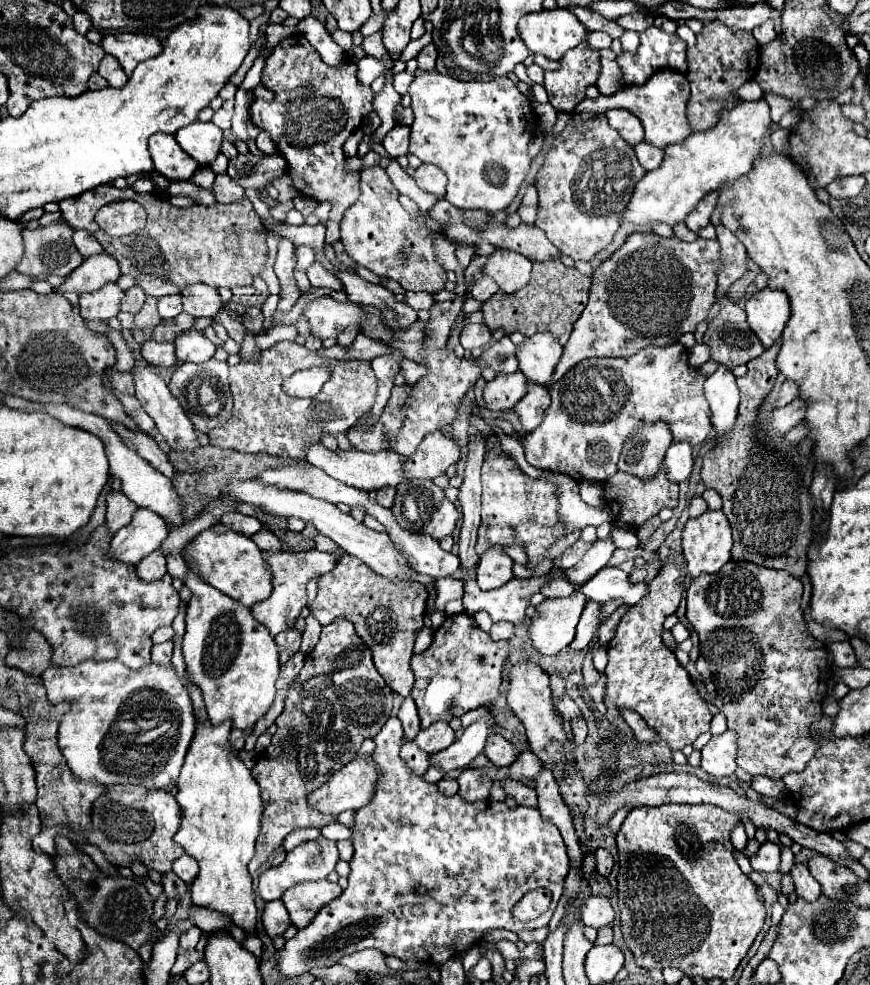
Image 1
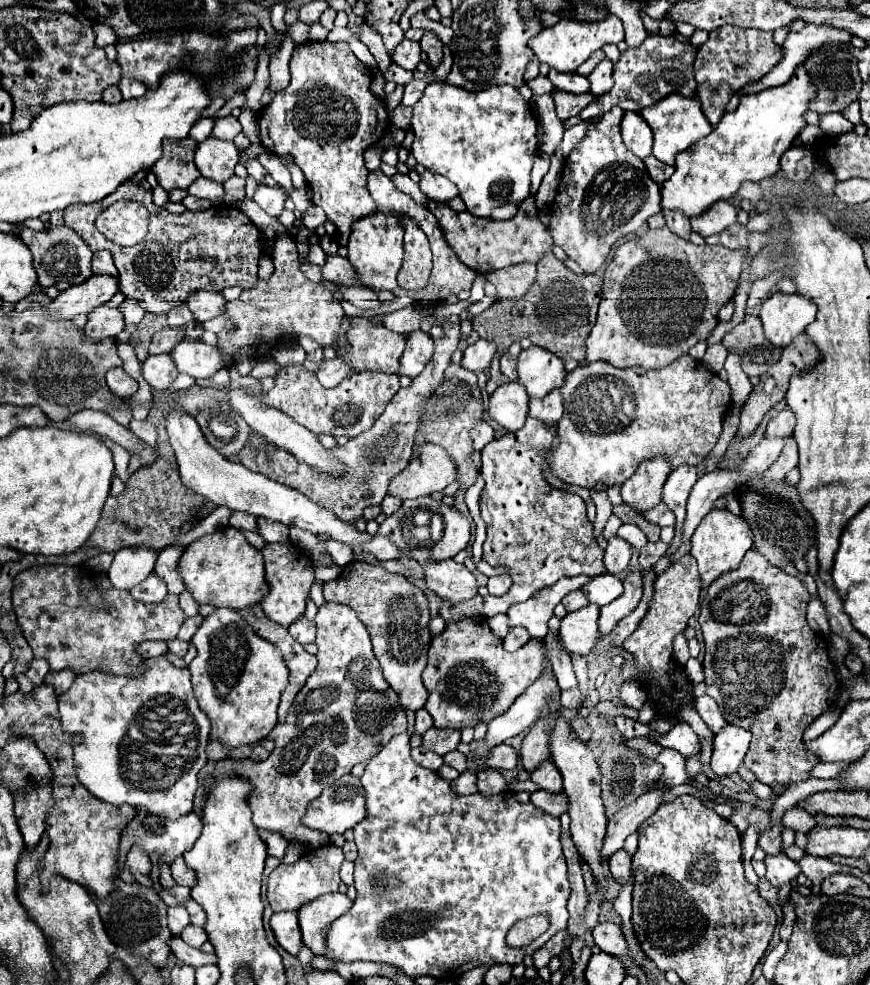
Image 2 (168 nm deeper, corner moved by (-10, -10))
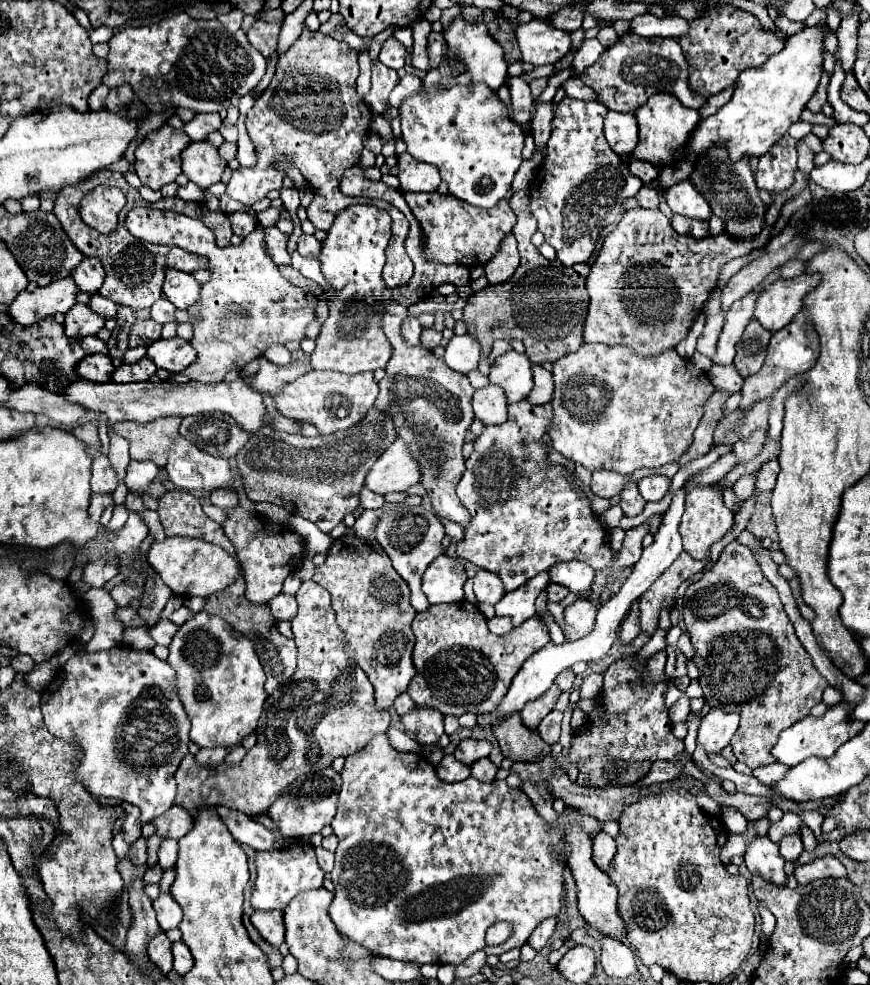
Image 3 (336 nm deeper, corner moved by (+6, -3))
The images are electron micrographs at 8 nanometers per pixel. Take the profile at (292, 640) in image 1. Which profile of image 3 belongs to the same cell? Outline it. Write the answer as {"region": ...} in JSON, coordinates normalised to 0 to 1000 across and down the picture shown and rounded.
{"region":[[[326,602],[317,604],[317,606],[308,612],[308,616],[310,616],[313,624],[315,624],[320,630],[336,630],[336,626],[340,624],[340,618],[343,618],[340,606],[338,606],[338,604],[326,604]]]}

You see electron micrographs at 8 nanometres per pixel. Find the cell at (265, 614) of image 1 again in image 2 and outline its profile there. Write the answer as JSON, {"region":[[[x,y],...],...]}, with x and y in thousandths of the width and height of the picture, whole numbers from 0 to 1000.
{"region":[[[306,552],[306,556],[299,558],[299,562],[303,564],[306,591],[308,591],[308,603],[301,607],[299,613],[303,617],[303,623],[313,631],[331,636],[349,623],[356,595],[361,593],[359,569],[352,562],[352,558],[347,558],[340,552],[333,552],[333,554],[331,552]]]}

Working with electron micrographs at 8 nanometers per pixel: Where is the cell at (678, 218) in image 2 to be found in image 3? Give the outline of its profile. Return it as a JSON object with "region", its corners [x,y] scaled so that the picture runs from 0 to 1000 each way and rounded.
{"region":[[[740,188],[740,192],[736,192],[736,196],[731,198],[731,202],[736,204],[736,208],[738,210],[747,210],[747,212],[756,212],[759,210],[759,198],[756,198],[756,194],[754,192],[749,192],[749,190],[745,190],[745,188]]]}

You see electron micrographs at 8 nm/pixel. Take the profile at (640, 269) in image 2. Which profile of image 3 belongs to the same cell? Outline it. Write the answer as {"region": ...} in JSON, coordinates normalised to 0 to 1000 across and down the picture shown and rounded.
{"region":[[[756,212],[720,214],[706,235],[694,243],[674,283],[678,312],[671,328],[671,348],[722,350],[738,362],[754,362],[761,356],[777,352],[793,336],[805,314],[809,314],[811,304],[823,291],[830,269],[846,261],[860,259],[864,253],[867,251],[862,243],[841,241],[837,237],[816,239],[809,243],[779,239]]]}

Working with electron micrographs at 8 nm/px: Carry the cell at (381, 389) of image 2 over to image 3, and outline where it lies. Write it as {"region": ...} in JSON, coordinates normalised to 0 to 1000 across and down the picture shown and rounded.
{"region":[[[359,377],[326,391],[326,395],[322,395],[322,399],[317,399],[313,405],[322,421],[359,429],[370,442],[379,442],[411,429],[428,413],[432,403],[434,403],[434,389],[430,387],[428,379],[395,381],[386,377]]]}

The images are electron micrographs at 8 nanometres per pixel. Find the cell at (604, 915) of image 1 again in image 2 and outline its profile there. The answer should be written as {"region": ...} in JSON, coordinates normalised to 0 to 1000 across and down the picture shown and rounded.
{"region":[[[692,936],[680,946],[683,946],[683,956],[690,964],[694,964],[697,969],[703,969],[708,973],[724,973],[722,958],[720,958],[717,948],[710,938]]]}

